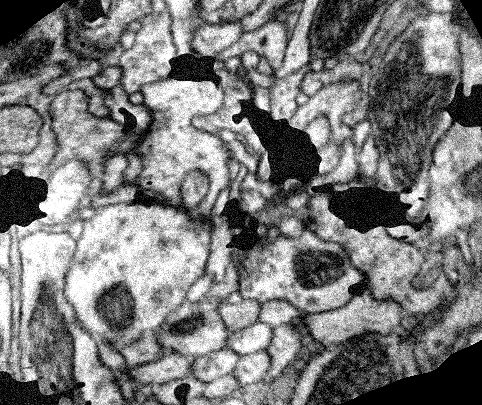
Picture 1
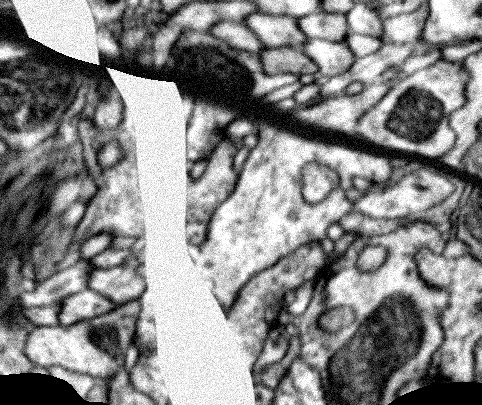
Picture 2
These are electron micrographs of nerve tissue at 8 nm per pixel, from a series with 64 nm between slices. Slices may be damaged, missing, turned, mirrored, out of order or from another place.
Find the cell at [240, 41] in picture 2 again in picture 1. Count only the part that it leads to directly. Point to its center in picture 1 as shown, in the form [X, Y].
[275, 312]

